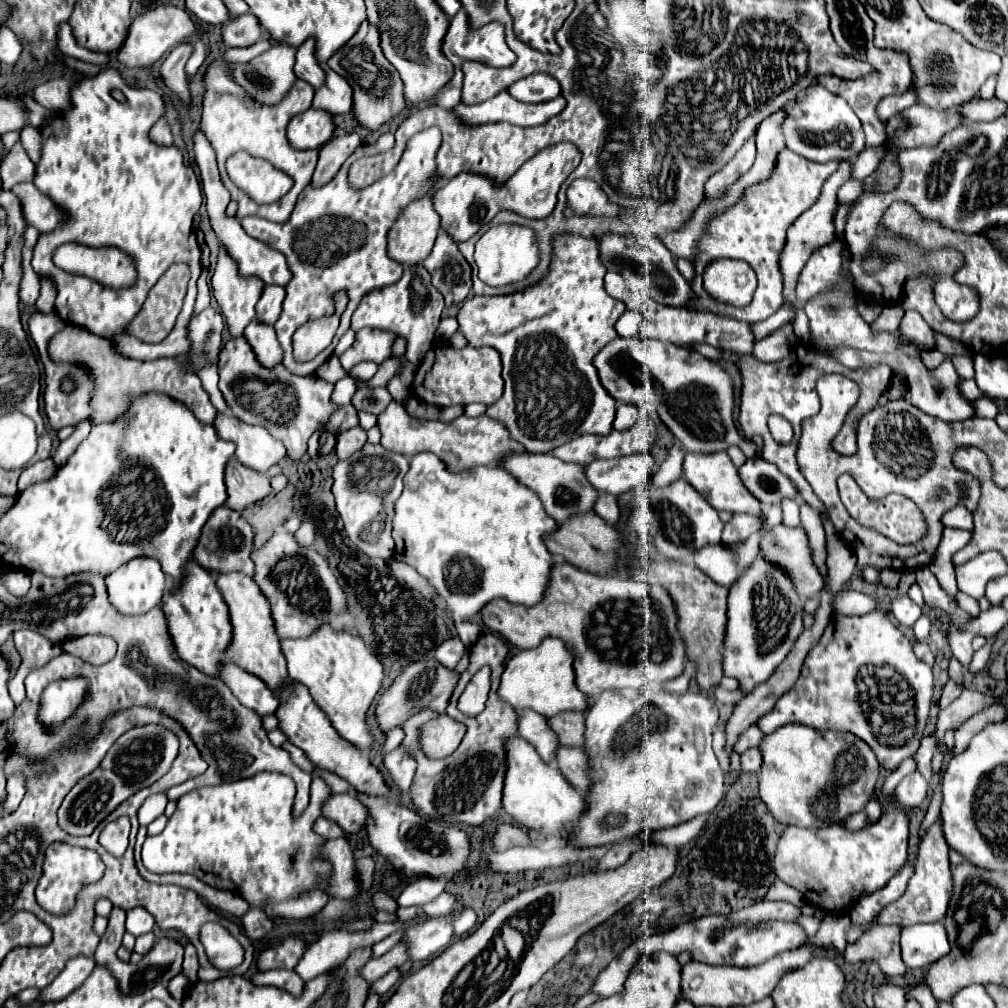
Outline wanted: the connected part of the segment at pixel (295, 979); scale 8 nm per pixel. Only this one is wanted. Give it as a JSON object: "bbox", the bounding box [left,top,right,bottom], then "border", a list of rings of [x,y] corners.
{"bbox":[251,969,305,997],"border":[[[289,969],[263,971],[263,973],[257,973],[251,981],[255,985],[273,985],[282,989],[289,989],[297,997],[303,993],[303,985],[305,985],[305,981],[295,971],[289,971]]]}

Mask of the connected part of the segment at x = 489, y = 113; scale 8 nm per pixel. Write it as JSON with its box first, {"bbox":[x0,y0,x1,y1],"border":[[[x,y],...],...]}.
{"bbox":[453,91,565,127],"border":[[[501,91],[497,97],[479,103],[479,105],[459,105],[453,109],[465,123],[477,125],[477,123],[499,123],[499,121],[509,121],[513,125],[521,127],[533,127],[549,121],[557,113],[565,109],[565,99],[557,97],[553,101],[537,103],[537,105],[527,105],[515,101],[507,91]]]}

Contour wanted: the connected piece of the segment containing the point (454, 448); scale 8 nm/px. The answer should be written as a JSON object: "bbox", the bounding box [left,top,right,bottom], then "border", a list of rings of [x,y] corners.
{"bbox":[377,401,525,473],"border":[[[391,401],[389,407],[377,417],[377,425],[381,429],[381,435],[383,435],[381,445],[385,449],[399,455],[415,455],[415,453],[431,451],[441,461],[445,461],[451,473],[461,473],[467,469],[475,469],[479,465],[499,467],[509,455],[525,453],[525,447],[511,439],[507,427],[501,421],[491,419],[487,415],[479,415],[479,417],[461,415],[449,423],[421,421],[421,419],[409,417],[403,405],[397,405],[395,401]]]}

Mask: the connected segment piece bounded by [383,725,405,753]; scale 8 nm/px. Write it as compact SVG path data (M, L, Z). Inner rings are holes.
M399 725L399 727L395 727L395 729L389 729L389 733L387 733L387 741L385 741L385 747L383 747L383 753L393 751L393 749L403 741L403 737L405 737L403 725Z

